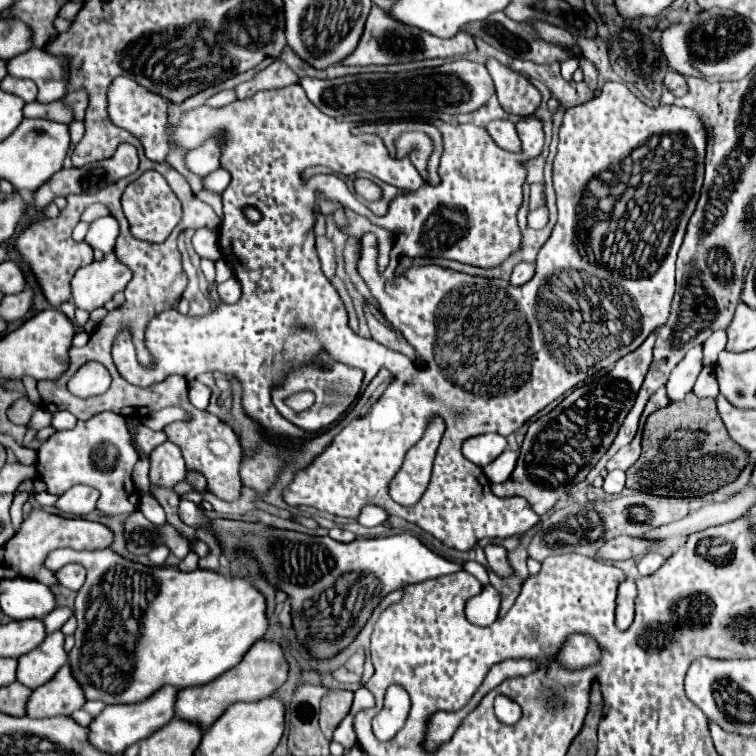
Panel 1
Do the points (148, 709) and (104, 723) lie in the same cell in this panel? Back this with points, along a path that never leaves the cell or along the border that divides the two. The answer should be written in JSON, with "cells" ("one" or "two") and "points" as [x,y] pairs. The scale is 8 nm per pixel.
{"cells":"one","points":[[127,719]]}

